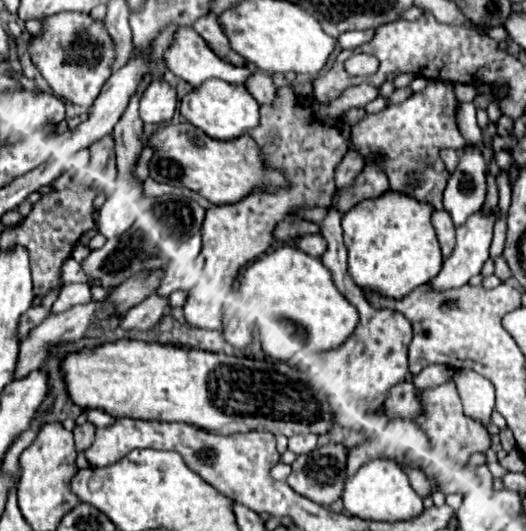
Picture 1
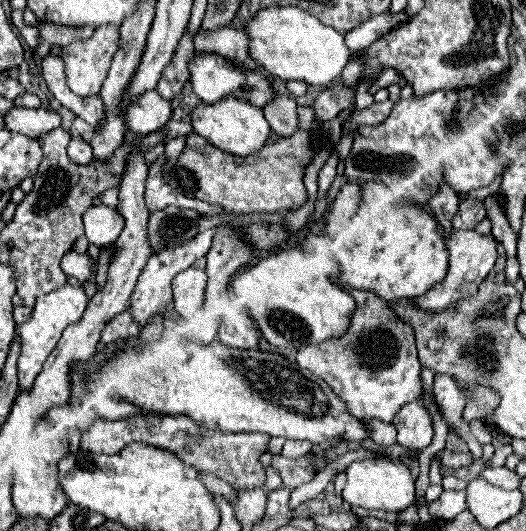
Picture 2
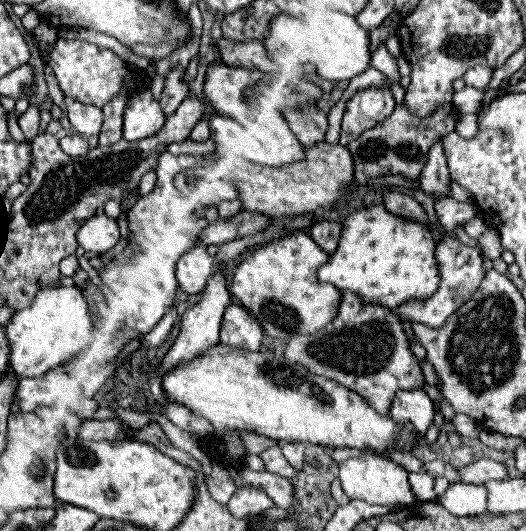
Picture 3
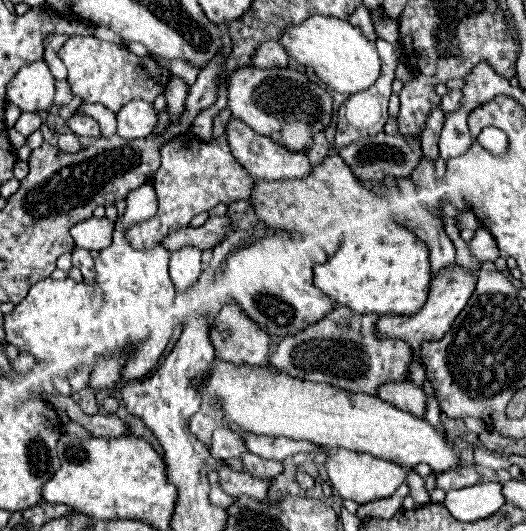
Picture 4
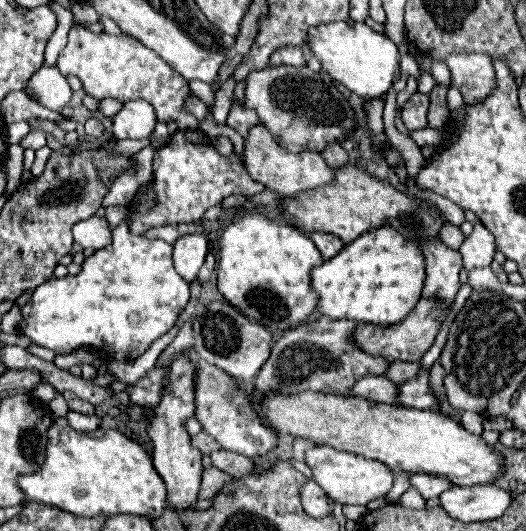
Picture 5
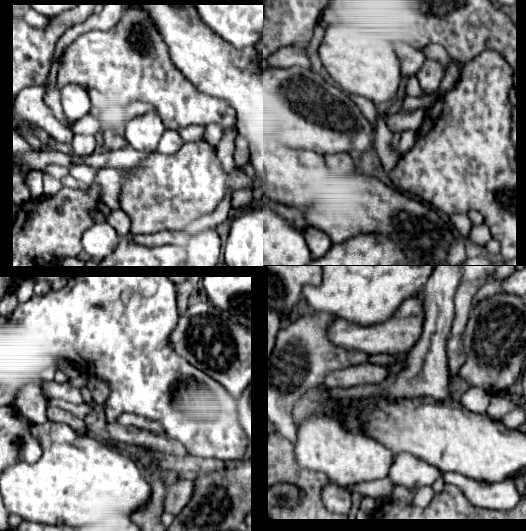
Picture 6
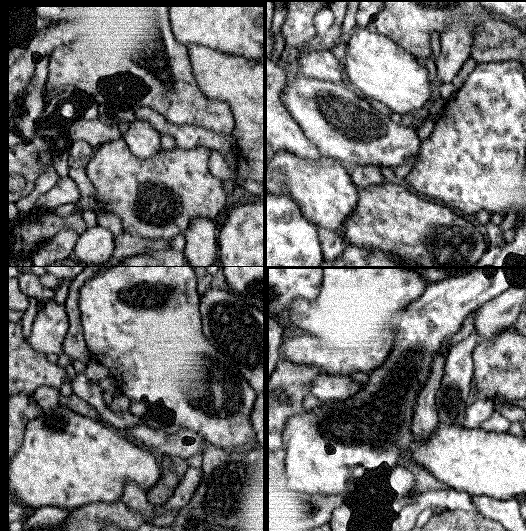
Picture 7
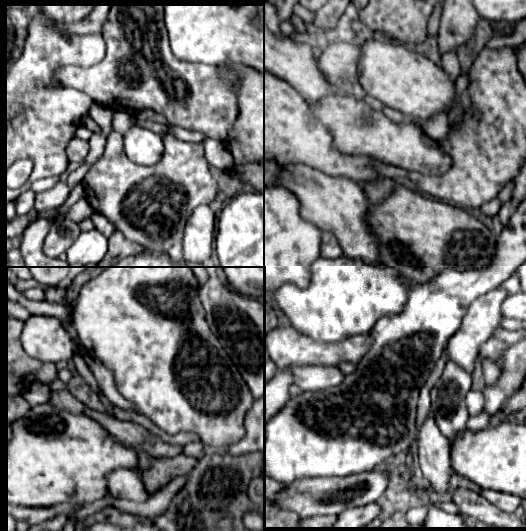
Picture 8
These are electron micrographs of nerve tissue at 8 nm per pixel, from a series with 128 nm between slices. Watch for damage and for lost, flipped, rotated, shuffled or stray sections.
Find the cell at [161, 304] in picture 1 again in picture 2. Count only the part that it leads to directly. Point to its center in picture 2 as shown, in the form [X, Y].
[122, 327]

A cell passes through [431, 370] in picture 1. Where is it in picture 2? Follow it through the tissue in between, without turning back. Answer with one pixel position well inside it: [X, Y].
[446, 394]

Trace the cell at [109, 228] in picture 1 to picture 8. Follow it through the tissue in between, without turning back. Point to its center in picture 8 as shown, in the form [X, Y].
[89, 249]

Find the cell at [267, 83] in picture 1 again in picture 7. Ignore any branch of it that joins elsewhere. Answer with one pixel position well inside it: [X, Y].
[364, 176]

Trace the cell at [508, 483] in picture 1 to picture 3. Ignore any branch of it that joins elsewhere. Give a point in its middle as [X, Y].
[479, 472]

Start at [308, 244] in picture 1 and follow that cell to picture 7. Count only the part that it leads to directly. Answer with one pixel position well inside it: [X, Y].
[333, 245]

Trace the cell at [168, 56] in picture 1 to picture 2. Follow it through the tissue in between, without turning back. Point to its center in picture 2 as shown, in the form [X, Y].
[213, 78]

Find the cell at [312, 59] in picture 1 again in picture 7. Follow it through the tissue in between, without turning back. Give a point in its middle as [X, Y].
[378, 66]

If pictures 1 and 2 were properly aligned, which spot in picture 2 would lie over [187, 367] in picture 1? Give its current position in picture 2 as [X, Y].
[186, 361]

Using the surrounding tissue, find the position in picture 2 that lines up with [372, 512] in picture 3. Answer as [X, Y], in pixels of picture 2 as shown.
[372, 514]

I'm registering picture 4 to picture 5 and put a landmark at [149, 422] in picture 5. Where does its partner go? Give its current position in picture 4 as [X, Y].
[153, 420]

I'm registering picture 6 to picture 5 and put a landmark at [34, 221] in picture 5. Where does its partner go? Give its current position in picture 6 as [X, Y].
[47, 226]

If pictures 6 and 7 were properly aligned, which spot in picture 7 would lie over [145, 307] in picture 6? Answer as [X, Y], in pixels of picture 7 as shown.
[166, 297]

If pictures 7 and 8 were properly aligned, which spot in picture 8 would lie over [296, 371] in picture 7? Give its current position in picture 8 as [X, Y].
[293, 363]

